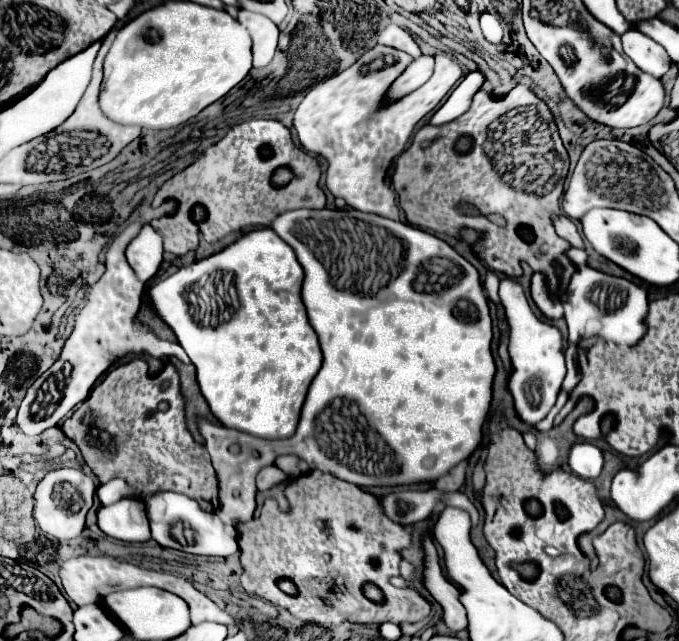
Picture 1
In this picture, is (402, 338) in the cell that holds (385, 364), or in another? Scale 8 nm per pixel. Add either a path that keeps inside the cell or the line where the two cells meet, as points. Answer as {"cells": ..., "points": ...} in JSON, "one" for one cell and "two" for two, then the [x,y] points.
{"cells":"one","points":[[388,350]]}

